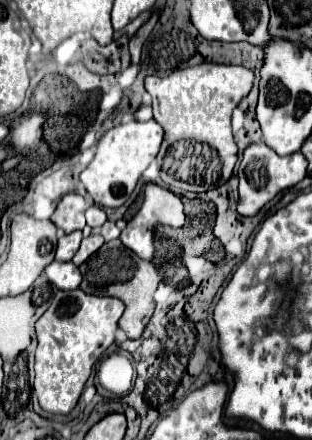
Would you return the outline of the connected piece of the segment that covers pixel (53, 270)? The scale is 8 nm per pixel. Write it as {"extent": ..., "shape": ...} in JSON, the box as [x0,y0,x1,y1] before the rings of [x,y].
{"extent":[45,261,81,289],"shape":[[[53,261],[51,265],[47,265],[45,275],[49,277],[49,281],[57,287],[57,289],[77,289],[81,283],[81,273],[79,267],[71,261],[61,263],[61,261]]]}

